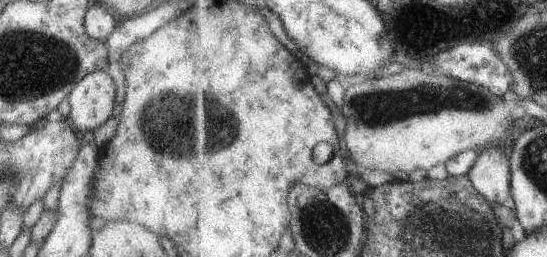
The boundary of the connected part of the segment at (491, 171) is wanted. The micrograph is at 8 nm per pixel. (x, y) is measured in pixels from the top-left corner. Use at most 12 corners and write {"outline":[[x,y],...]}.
{"outline":[[499,147],[482,153],[470,178],[491,203],[513,195],[512,162]]}

